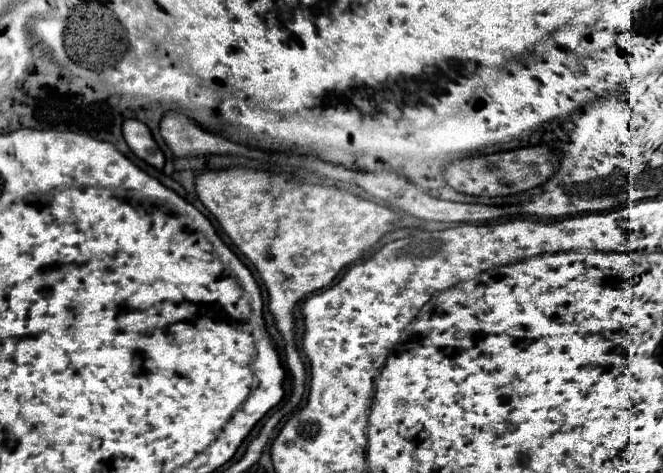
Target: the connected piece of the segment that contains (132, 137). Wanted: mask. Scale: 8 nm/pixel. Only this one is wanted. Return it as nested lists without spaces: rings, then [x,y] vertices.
[[[126,119],[122,125],[122,133],[124,139],[128,143],[128,147],[146,163],[150,163],[156,169],[164,167],[164,153],[160,151],[158,143],[154,141],[148,125],[144,125],[138,119]]]

